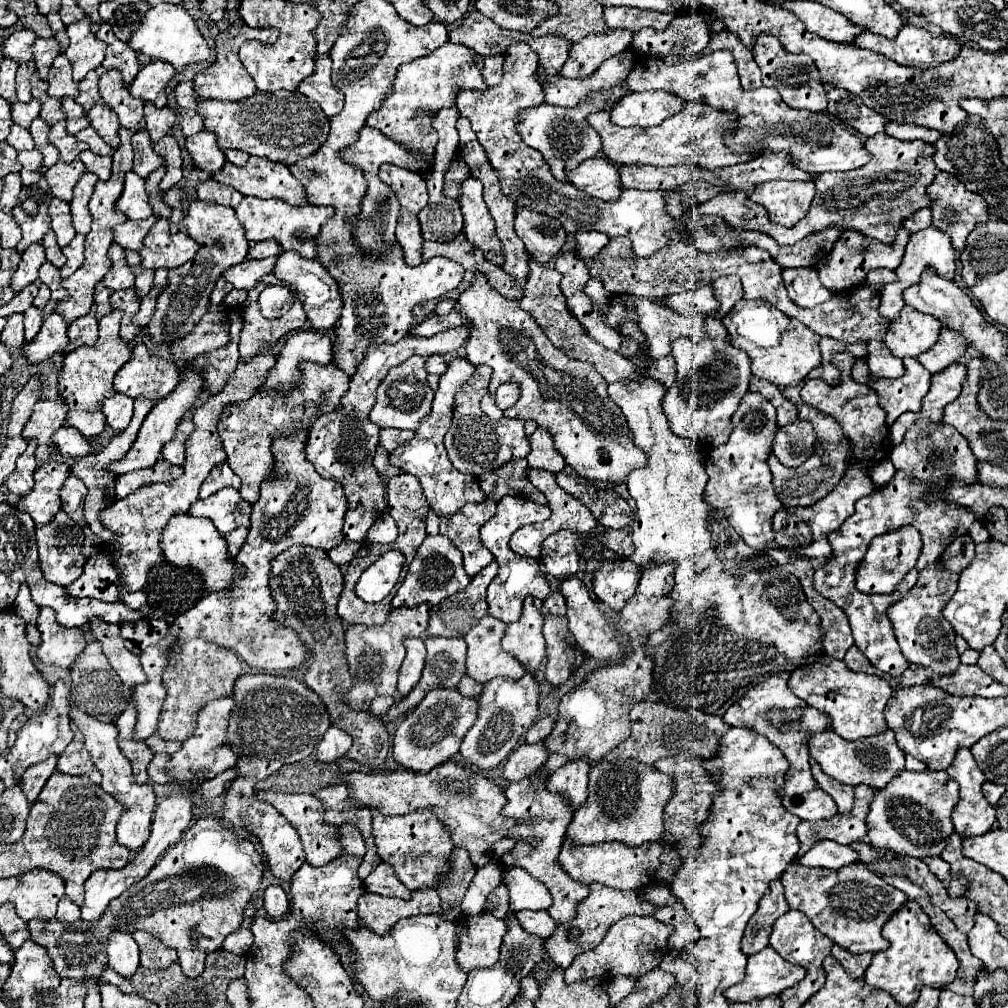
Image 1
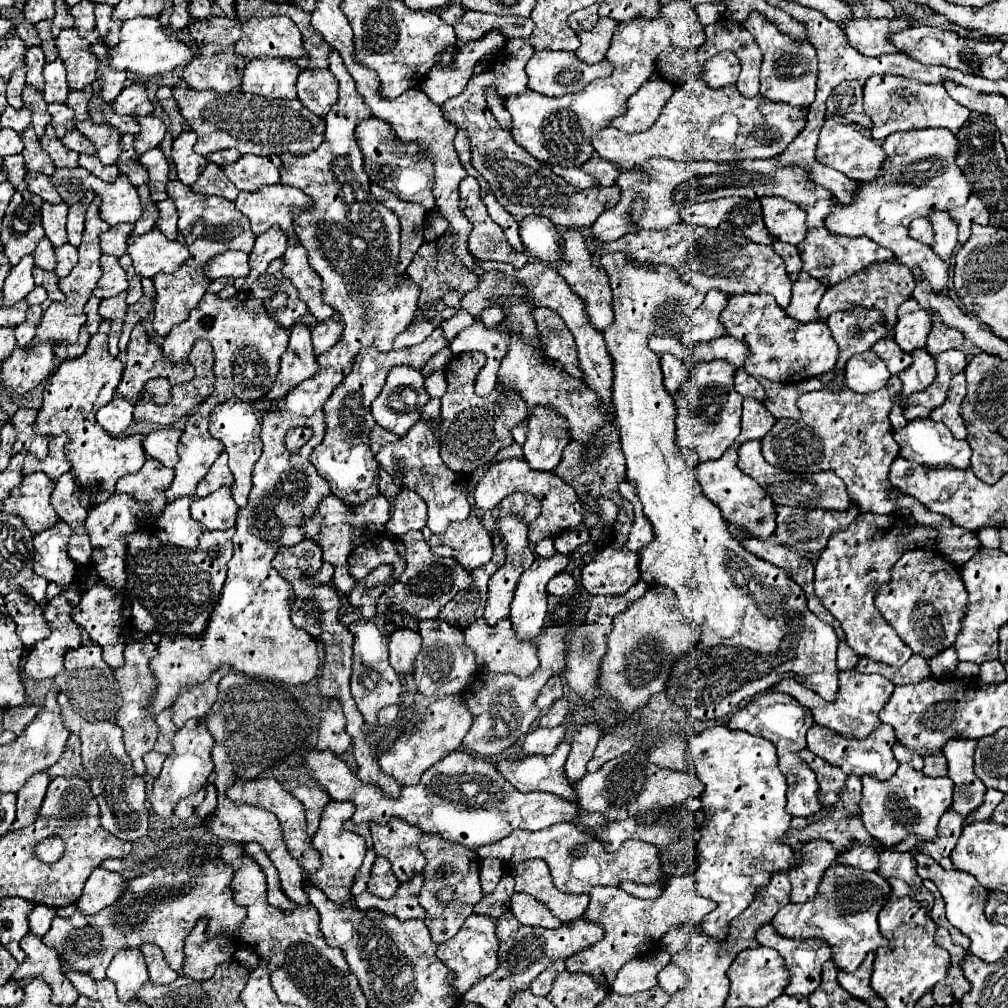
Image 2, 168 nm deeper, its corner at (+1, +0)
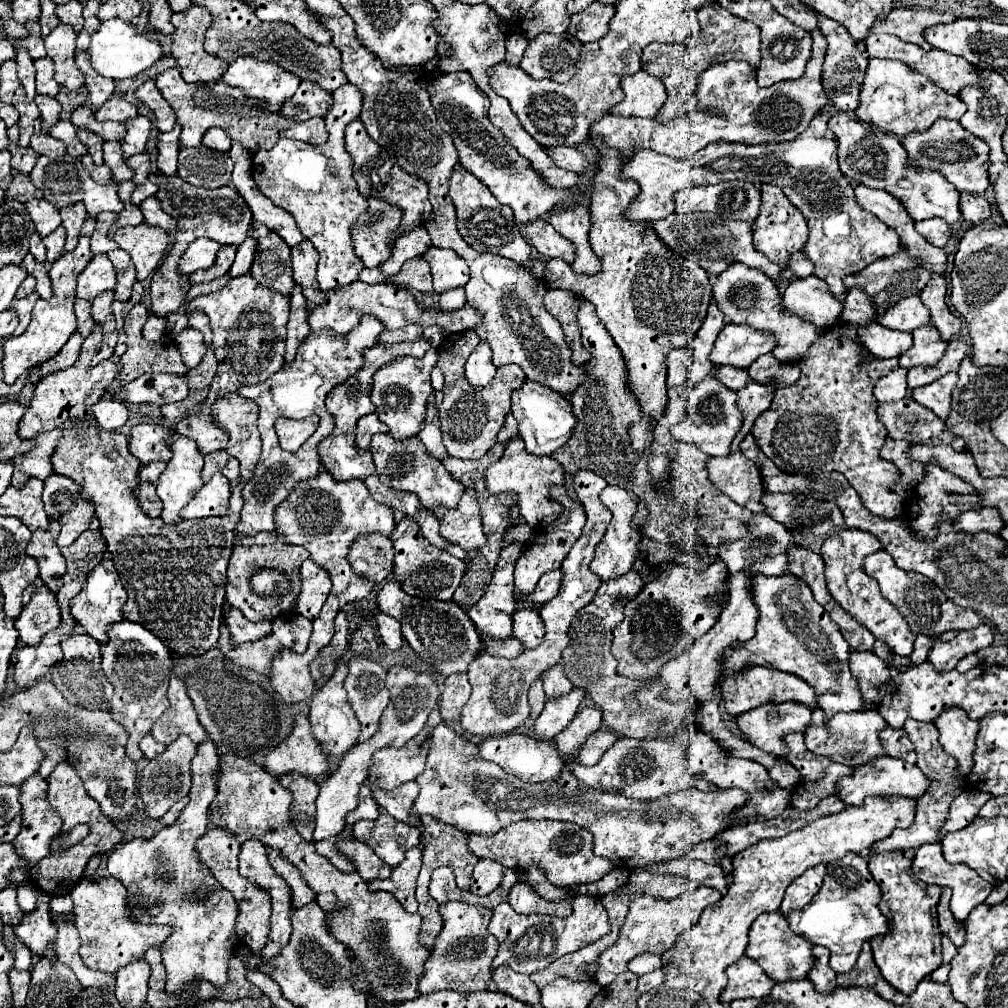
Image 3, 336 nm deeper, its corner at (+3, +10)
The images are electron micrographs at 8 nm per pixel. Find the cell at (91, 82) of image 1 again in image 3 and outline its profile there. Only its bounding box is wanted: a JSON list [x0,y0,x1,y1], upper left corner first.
[57,88,77,120]

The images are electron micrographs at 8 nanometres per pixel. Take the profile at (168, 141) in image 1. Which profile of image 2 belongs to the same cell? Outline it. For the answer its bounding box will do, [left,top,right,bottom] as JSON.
[139,148,169,202]

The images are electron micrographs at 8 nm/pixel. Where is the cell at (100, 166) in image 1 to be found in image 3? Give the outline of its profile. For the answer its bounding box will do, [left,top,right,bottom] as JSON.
[81,154,111,184]

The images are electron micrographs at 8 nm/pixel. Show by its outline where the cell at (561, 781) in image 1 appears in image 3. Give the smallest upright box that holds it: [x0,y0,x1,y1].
[555,706,601,758]

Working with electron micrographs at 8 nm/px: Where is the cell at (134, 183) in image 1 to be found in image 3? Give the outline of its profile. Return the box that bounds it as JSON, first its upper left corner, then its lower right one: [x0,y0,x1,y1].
[31,154,123,216]

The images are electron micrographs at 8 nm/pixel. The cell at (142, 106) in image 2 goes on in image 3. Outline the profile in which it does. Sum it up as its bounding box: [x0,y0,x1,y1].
[95,94,137,122]

